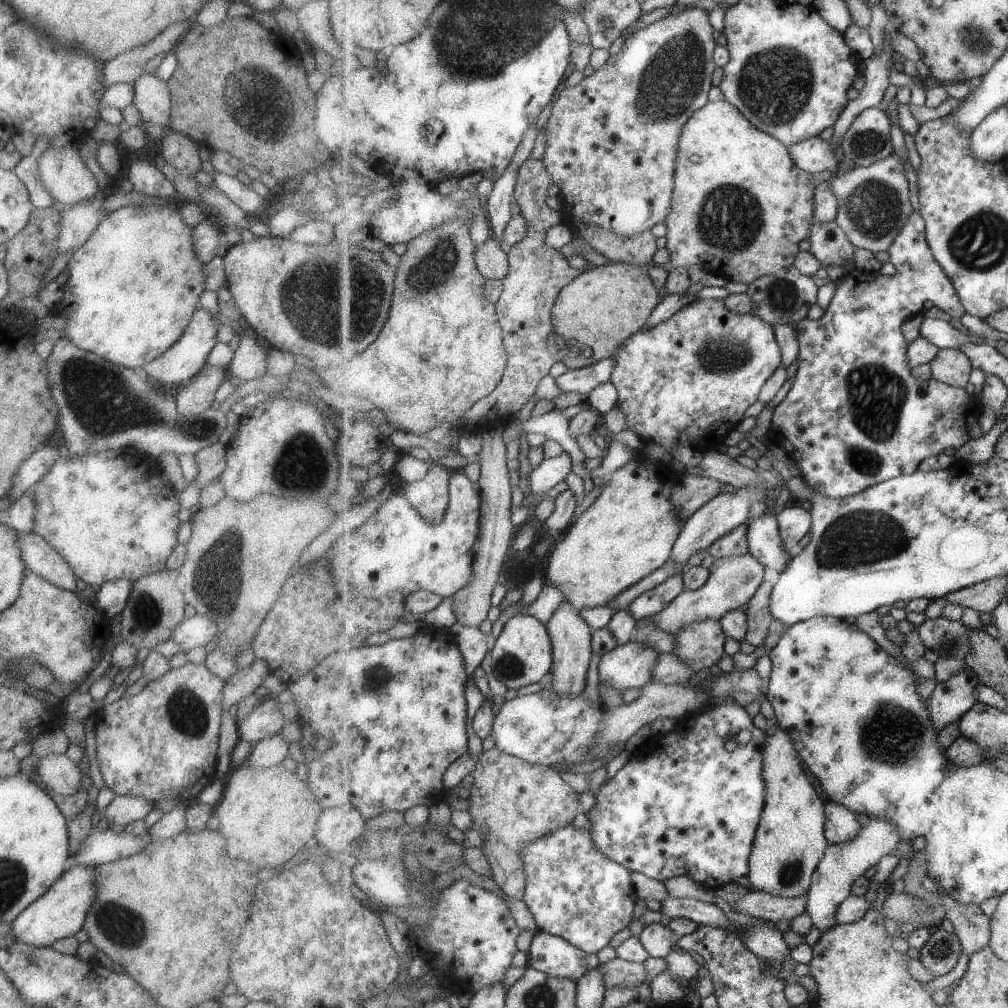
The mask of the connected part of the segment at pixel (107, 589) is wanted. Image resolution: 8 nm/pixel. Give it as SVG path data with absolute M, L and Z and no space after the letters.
M126 579L101 584L98 592L95 592L94 606L104 611L109 618L113 618L116 614L123 612L132 585L133 581Z

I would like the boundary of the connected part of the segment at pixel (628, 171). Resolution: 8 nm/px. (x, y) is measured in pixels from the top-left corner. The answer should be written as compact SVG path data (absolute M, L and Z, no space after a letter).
M697 8L684 11L674 18L663 18L654 24L640 29L629 37L622 50L613 55L610 60L599 70L575 87L567 87L561 93L560 98L554 103L552 114L546 125L547 142L545 161L549 171L553 174L555 184L561 189L563 222L574 232L579 226L596 225L611 231L620 233L625 237L633 237L649 231L660 222L666 222L673 211L674 195L677 178L677 164L681 158L681 140L685 128L697 114L697 110L704 108L710 102L710 90L714 86L714 72L718 68L715 52L719 47L716 44L716 28L710 20L710 11Z

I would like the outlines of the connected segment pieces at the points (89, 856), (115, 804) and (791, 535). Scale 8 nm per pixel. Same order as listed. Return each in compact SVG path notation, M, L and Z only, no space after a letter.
M94 828L80 845L76 860L78 865L97 867L142 852L150 844L151 838L149 830L135 835L124 831L116 833L111 829L102 832Z
M116 795L103 811L103 816L109 824L130 824L144 817L152 810L152 802L142 797Z
M788 506L778 514L783 543L792 554L798 552L798 545L804 536L811 534L813 513L800 506Z

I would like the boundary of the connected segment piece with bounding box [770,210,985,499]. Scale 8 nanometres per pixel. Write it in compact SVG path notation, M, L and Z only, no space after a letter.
M916 211L909 220L902 234L893 244L892 261L897 263L899 271L893 277L884 276L881 272L863 271L855 268L847 271L845 276L838 281L838 292L833 300L833 304L827 308L824 316L815 321L811 319L801 320L796 324L797 335L801 342L801 353L799 356L799 369L796 374L796 381L787 397L774 410L770 437L784 438L784 446L790 452L788 456L793 458L802 469L802 475L807 483L816 493L833 499L846 498L868 490L878 483L902 476L914 474L921 468L921 464L931 456L941 455L949 451L961 449L970 440L983 437L985 434L980 426L980 416L984 414L983 401L981 397L968 392L966 388L955 387L938 379L922 380L913 371L913 364L910 362L909 348L911 344L903 331L904 323L916 314L924 312L926 302L930 300L949 317L962 318L967 313L965 304L959 294L959 290L951 276L944 270L938 262L930 244L929 234L927 233L927 222L921 211Z

